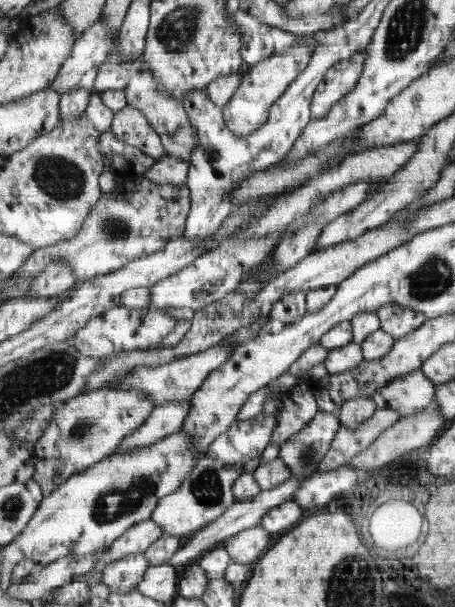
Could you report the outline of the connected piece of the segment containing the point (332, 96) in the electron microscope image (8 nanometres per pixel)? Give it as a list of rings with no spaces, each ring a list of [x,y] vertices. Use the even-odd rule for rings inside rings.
[[[360,49],[349,59],[335,63],[319,83],[312,101],[312,119],[320,120],[326,117],[333,105],[340,102],[360,79],[364,70],[366,49]]]

